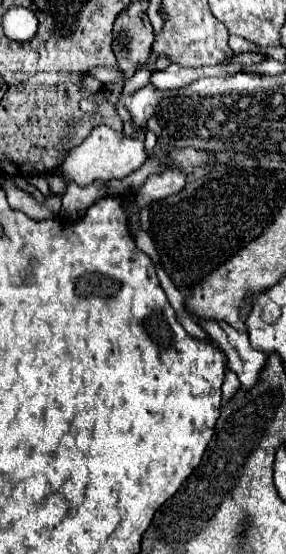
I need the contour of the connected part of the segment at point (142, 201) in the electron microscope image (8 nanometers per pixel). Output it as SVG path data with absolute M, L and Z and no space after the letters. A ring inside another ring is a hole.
M166 168L160 174L150 174L136 192L138 206L144 208L156 200L166 198L168 194L180 192L184 186L186 186L186 176L174 168Z

